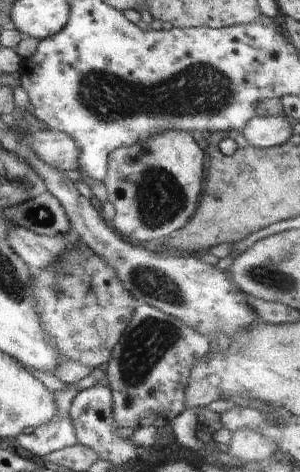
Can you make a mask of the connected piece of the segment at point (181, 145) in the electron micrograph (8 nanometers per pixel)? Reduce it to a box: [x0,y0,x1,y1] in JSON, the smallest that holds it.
[104,132,206,244]

